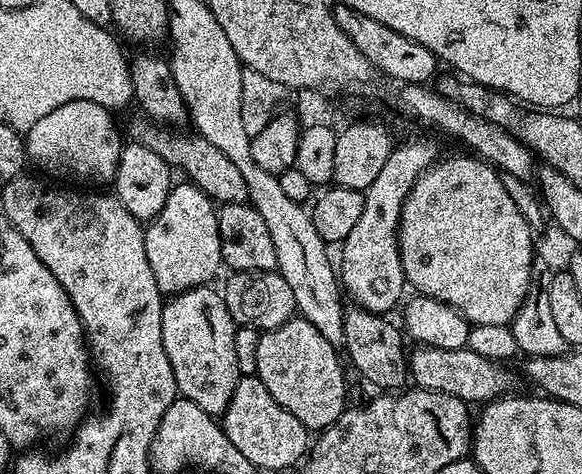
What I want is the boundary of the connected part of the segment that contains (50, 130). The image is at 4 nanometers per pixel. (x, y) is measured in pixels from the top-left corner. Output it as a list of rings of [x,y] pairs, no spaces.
[[[73,100],[69,104],[61,104],[61,108],[53,108],[49,116],[37,120],[37,124],[25,132],[30,165],[40,166],[44,175],[52,174],[47,176],[67,184],[103,188],[106,182],[107,185],[114,183],[119,153],[125,142],[119,139],[119,130],[111,118],[114,118],[112,111],[89,100]]]

